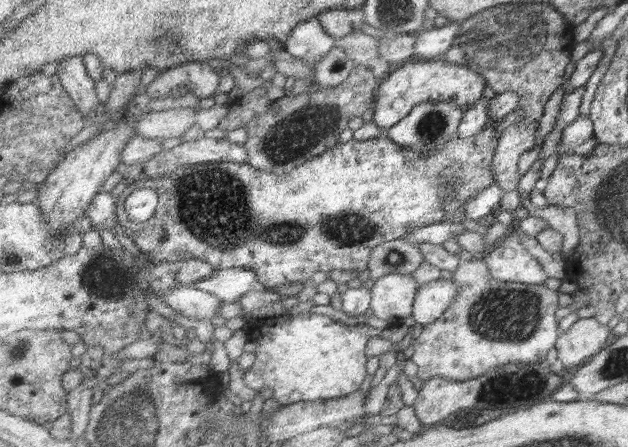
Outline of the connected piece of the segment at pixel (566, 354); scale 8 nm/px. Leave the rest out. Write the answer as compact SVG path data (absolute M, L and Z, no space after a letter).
M579 318L556 343L563 369L586 365L607 347L609 337L611 328L599 323L597 318Z

